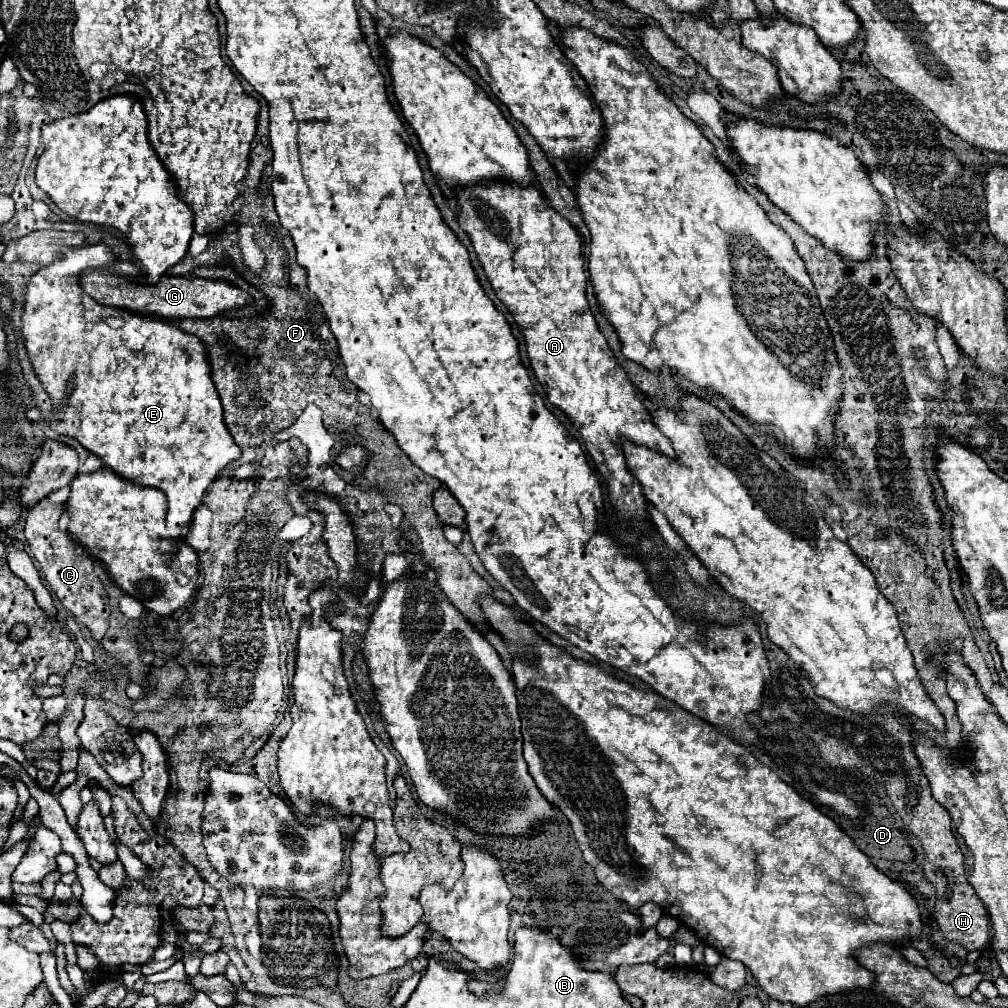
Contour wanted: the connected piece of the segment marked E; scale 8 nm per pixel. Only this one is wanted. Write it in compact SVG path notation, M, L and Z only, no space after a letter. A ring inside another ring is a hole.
M104 242L100 244L84 244L84 246L76 246L76 248L68 248L64 250L64 258L60 262L52 262L50 266L42 266L26 284L26 306L24 306L24 326L22 326L22 334L24 334L24 342L26 342L26 350L30 356L30 362L34 366L34 372L38 374L40 382L44 384L46 392L52 398L52 404L56 406L54 412L54 430L58 434L68 434L74 436L86 450L90 450L92 454L96 454L98 458L102 458L102 462L112 468L118 476L128 478L134 484L140 486L150 486L150 488L160 488L166 498L168 498L168 516L166 516L166 528L160 534L162 542L160 548L164 552L170 552L176 548L176 542L184 540L186 532L188 532L188 524L192 520L192 514L196 510L198 504L202 504L202 496L208 488L208 484L216 478L216 474L228 464L234 462L242 456L240 448L236 446L232 434L226 428L224 422L224 410L222 410L222 402L218 396L218 390L212 382L212 368L210 368L210 360L208 360L208 350L204 346L204 342L200 338L196 338L194 334L188 334L184 330L180 330L176 324L164 320L164 318L154 318L154 316L144 316L144 314L134 314L130 310L122 310L122 308L114 308L114 306L104 306L94 302L94 298L90 298L80 284L80 276L86 268L112 268L116 262L116 256L112 252L110 246L106 246Z

